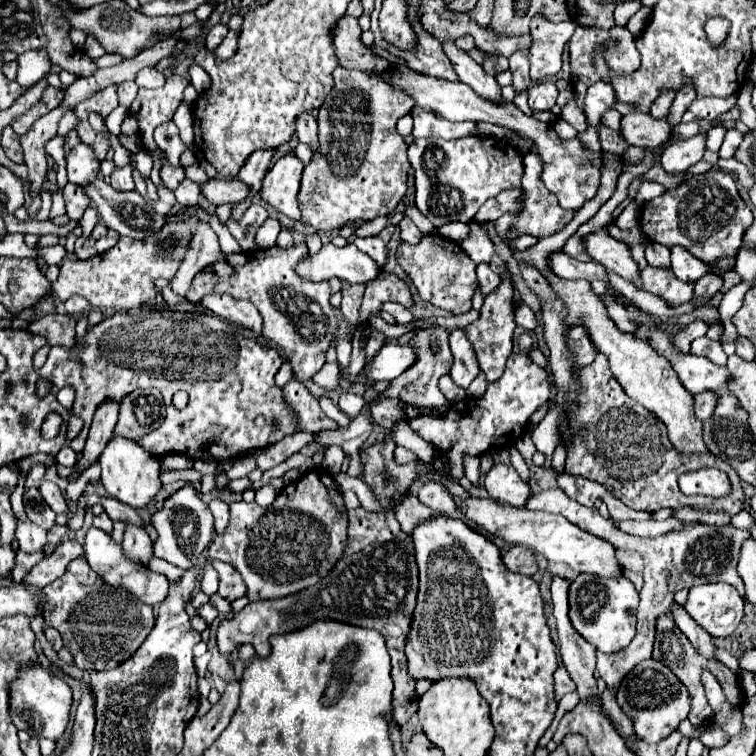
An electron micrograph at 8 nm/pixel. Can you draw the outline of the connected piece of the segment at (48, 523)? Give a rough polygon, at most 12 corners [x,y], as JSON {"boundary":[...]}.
{"boundary":[[36,487],[24,491],[28,519],[46,531],[56,513],[40,499]]}

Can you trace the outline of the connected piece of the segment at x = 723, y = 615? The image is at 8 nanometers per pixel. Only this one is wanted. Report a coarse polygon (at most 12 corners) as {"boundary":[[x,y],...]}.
{"boundary":[[726,583],[692,587],[684,607],[712,637],[730,637],[744,599]]}

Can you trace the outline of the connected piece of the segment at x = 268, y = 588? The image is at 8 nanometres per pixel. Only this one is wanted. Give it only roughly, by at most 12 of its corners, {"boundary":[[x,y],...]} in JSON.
{"boundary":[[316,467],[270,507],[230,505],[208,557],[250,601],[318,583],[342,557],[346,507]]}

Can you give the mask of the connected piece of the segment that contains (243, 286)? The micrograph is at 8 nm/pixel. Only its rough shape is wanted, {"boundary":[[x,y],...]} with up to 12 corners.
{"boundary":[[308,250],[222,253],[192,279],[252,301],[262,335],[308,381],[326,363],[338,319],[328,281],[292,263]]}

